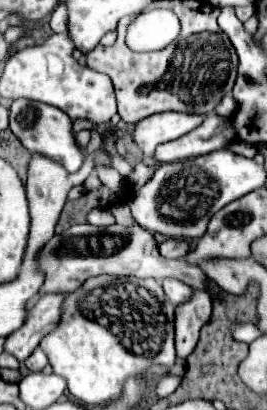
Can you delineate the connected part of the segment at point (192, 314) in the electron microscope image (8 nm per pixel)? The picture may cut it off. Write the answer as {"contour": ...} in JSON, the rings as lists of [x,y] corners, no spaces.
{"contour":[[[193,290],[191,300],[175,308],[175,348],[179,358],[187,358],[195,350],[199,330],[209,322],[211,310],[211,296],[199,290]]]}

